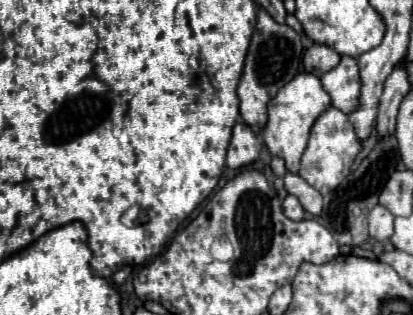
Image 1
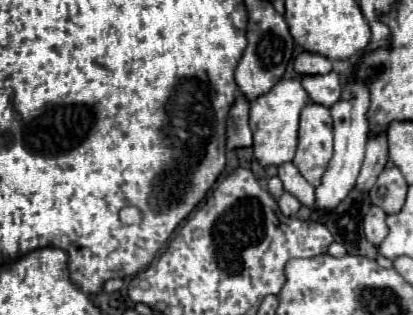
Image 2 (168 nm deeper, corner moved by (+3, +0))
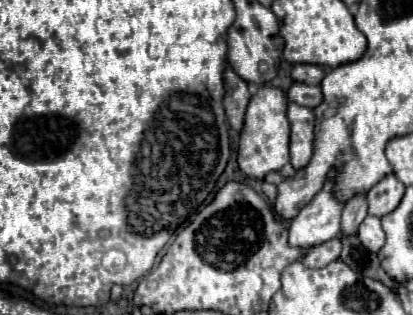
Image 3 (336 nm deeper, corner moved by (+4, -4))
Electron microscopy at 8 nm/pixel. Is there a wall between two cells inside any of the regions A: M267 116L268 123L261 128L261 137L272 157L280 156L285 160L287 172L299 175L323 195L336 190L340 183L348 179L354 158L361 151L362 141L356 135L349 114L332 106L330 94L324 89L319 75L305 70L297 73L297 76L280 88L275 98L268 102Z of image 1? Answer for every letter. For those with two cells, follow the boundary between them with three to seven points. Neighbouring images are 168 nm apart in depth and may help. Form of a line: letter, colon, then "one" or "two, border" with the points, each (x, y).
A: two, border (331, 105), (315, 120), (310, 128), (307, 144), (300, 158), (299, 174)

